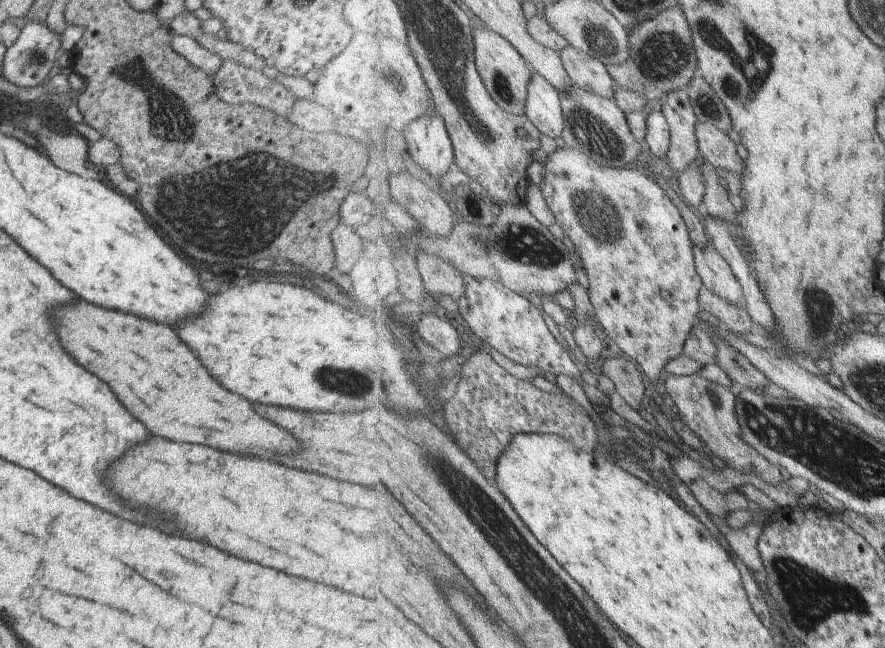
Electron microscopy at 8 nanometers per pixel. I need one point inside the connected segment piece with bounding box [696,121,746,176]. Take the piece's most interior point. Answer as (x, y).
(714, 145)

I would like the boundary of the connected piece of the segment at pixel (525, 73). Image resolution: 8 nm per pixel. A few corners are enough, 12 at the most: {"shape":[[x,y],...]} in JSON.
{"shape":[[487,27],[473,30],[476,65],[510,115],[525,113],[533,69]]}

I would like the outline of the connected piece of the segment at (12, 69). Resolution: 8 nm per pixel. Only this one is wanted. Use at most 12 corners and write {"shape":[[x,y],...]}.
{"shape":[[29,18],[5,49],[1,76],[17,88],[45,80],[59,34]]}

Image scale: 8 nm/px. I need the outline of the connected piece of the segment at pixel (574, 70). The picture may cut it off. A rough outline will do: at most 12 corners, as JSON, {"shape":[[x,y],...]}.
{"shape":[[573,46],[560,55],[576,86],[614,99],[608,65]]}

